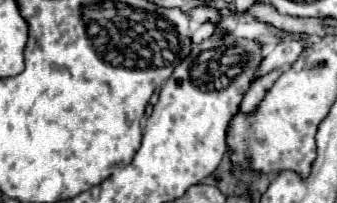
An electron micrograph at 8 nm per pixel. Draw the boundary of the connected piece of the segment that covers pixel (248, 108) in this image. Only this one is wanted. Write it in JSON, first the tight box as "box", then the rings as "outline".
{"box":[239,70,281,114],"outline":[[[273,70],[273,72],[265,74],[265,78],[257,78],[257,80],[251,84],[251,88],[247,90],[247,94],[245,94],[239,110],[241,110],[243,114],[253,114],[253,112],[257,110],[257,106],[261,104],[263,96],[267,94],[267,90],[275,84],[275,80],[277,80],[279,76],[281,76],[281,70]]]}

